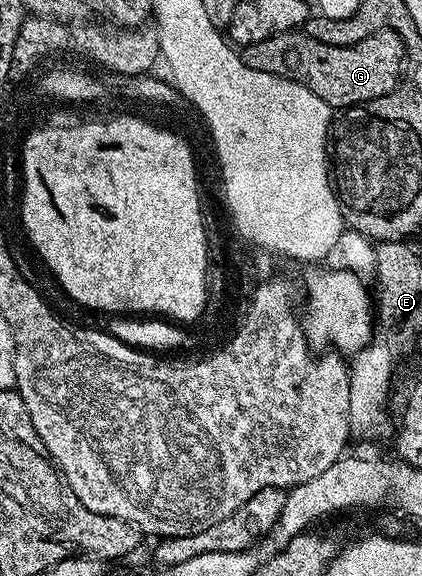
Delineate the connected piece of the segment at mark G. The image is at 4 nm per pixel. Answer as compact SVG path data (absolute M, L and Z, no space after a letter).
M379 29L354 41L357 41L354 45L337 45L333 41L311 39L311 35L304 31L294 31L271 35L271 39L246 45L240 50L240 55L241 61L247 67L299 83L307 87L307 91L319 95L319 99L323 99L323 103L327 103L330 110L344 111L352 105L362 105L364 101L386 97L394 92L399 85L397 80L401 77L401 64L405 61L406 38L398 35L394 29Z

